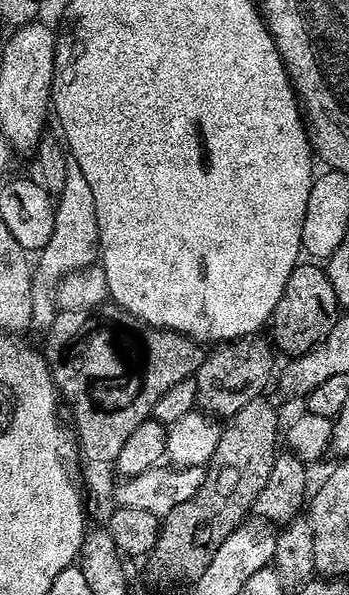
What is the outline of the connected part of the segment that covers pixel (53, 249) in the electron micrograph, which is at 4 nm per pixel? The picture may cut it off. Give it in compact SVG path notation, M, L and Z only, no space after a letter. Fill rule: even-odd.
M74 160L66 165L66 181L63 191L57 197L53 235L40 251L32 270L30 328L43 335L56 319L59 310L57 289L70 273L91 267L98 258L99 230L97 229L96 202L93 191L86 181L81 167Z

